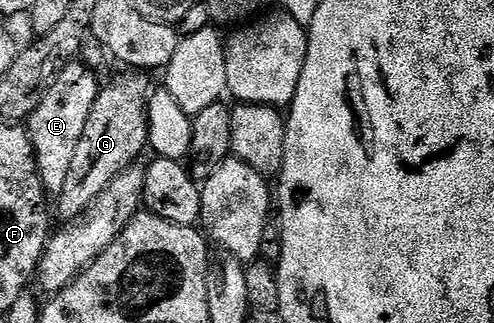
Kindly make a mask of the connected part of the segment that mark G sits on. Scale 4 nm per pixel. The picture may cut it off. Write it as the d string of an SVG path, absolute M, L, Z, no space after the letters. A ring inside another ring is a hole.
M128 73L112 84L101 86L98 97L94 101L94 109L90 109L90 118L86 121L86 129L82 133L82 141L78 141L78 150L74 153L74 161L66 176L66 185L62 185L62 193L58 196L61 220L71 221L84 213L92 204L94 197L118 177L127 167L133 166L136 159L148 147L148 87L147 74Z

